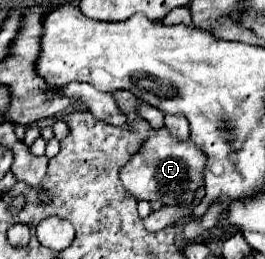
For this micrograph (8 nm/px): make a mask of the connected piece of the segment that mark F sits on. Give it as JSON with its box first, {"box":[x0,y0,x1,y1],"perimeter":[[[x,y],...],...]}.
{"box":[121,126,205,206],"perimeter":[[[163,126],[163,128],[151,128],[151,134],[145,140],[145,144],[121,168],[121,182],[137,200],[147,200],[147,202],[161,200],[163,204],[187,206],[193,202],[193,196],[199,184],[203,182],[203,170],[205,170],[205,156],[199,154],[191,138],[187,142],[177,140]]]}

